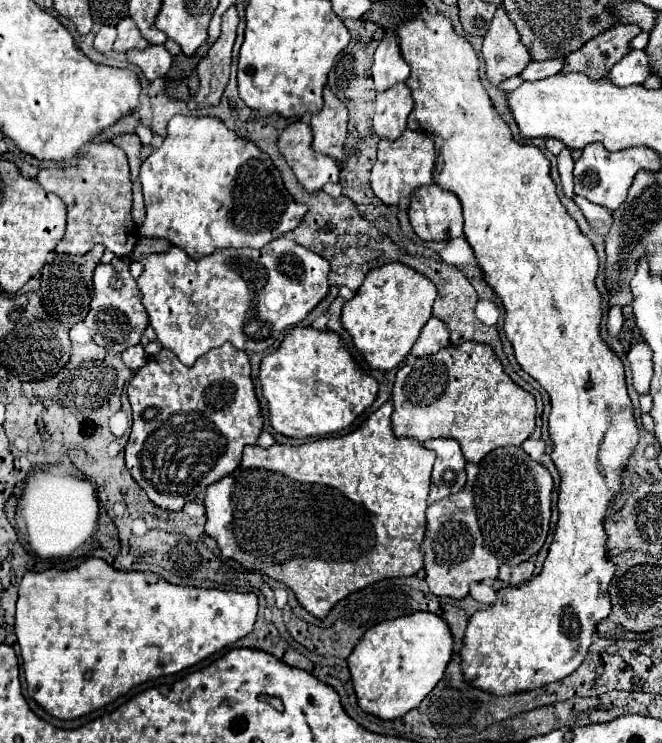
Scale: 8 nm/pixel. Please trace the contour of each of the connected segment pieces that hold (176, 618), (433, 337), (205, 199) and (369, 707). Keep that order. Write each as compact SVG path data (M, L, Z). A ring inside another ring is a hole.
M96 557L68 571L28 571L20 581L16 603L16 637L24 659L28 693L56 719L82 717L126 695L140 683L188 669L246 637L254 627L256 611L258 599L254 593L170 585L156 573L118 571Z
M430 317L428 323L420 331L418 341L412 347L412 355L414 357L432 355L432 353L444 349L448 343L450 343L450 333L448 333L448 327L444 325L444 321Z
M174 115L168 123L164 143L142 163L140 181L146 203L146 221L140 227L142 235L168 239L172 245L184 249L190 259L200 259L226 247L262 249L270 241L296 229L308 211L306 205L296 203L288 193L272 159L216 117Z
M412 613L382 621L368 629L348 657L348 669L358 705L380 719L398 719L436 687L452 657L452 633L444 619L434 613Z

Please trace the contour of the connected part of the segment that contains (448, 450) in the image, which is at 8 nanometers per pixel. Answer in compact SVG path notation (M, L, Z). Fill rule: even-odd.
M430 439L422 443L426 449L436 451L436 463L432 471L430 501L448 497L460 491L466 483L466 459L454 439Z

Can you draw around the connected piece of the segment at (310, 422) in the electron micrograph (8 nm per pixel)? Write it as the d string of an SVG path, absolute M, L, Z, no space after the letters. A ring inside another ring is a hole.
M292 329L282 345L262 359L260 383L270 409L270 425L288 437L324 437L354 423L376 399L378 381L364 373L334 331Z

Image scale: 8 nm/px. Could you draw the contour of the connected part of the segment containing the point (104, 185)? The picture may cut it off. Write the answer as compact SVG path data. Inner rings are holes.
M102 141L90 145L80 155L78 163L66 167L48 167L38 171L38 181L46 191L56 193L68 207L68 227L64 239L56 245L56 253L84 255L96 243L104 245L112 253L124 257L130 255L138 241L138 227L130 217L132 209L132 183L126 153Z

